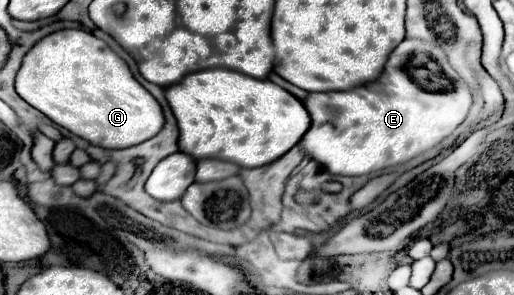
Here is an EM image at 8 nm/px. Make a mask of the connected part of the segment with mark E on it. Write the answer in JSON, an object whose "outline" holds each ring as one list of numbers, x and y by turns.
{"outline":[[400,44,390,54,382,80,370,86,356,86,352,90,344,92,312,92,304,100,304,106,312,118,310,130,302,136,298,142,302,152,316,160,324,170,338,176,364,176,370,172,380,172,392,166,400,166,434,146,438,146,444,138,448,138,468,116,472,106,472,94,466,86,466,82,456,82,456,90,452,92,434,92,434,96,428,96,428,92,420,90,402,70,404,62,404,50,400,50]]}

